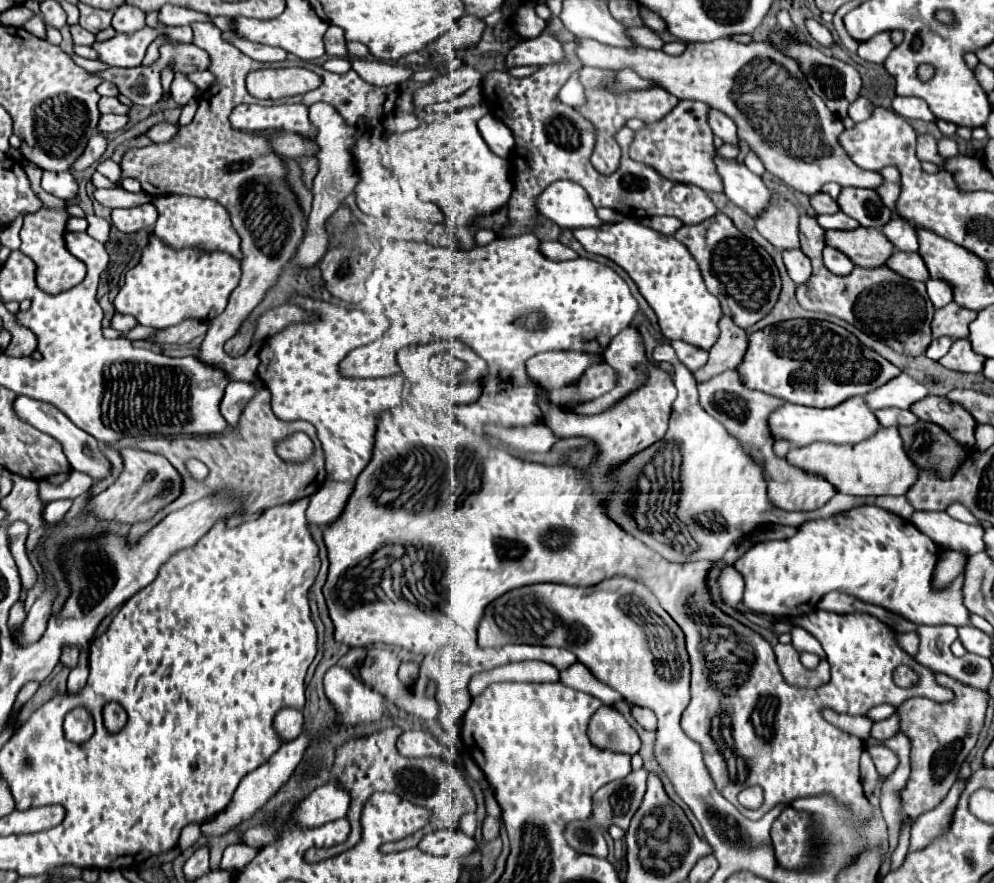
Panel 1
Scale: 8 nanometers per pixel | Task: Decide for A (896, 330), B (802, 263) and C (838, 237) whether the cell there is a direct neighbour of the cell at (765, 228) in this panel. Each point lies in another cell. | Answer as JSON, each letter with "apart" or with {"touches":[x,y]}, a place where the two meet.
{"A":{"touches":[798,229]},"B":{"touches":[790,249]},"C":"apart"}

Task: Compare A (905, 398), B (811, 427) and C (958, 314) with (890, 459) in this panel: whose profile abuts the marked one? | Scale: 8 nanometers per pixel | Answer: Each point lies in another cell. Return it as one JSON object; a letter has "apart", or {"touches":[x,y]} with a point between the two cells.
{"A":"apart","B":{"touches":[838,443]},"C":"apart"}

